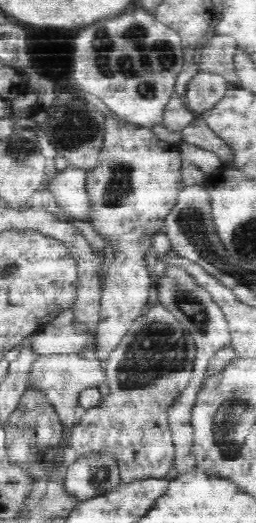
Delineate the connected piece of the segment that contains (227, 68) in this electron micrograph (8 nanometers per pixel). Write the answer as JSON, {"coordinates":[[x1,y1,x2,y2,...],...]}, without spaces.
{"coordinates":[[213,35,204,43,201,52,199,70,222,75,231,86,235,86,238,77,235,75,233,65,236,41,228,35]]}

